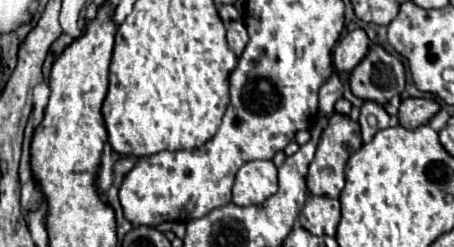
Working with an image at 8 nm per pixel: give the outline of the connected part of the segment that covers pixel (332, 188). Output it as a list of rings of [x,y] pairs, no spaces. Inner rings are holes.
[[[334,112],[328,118],[328,126],[322,130],[322,136],[318,140],[318,148],[316,148],[316,156],[308,166],[308,174],[306,174],[306,184],[308,190],[316,196],[330,196],[330,198],[338,198],[342,188],[344,188],[344,168],[346,162],[350,158],[350,154],[358,152],[358,148],[362,146],[362,140],[358,138],[358,122],[350,120],[350,116],[346,114],[338,114]]]

